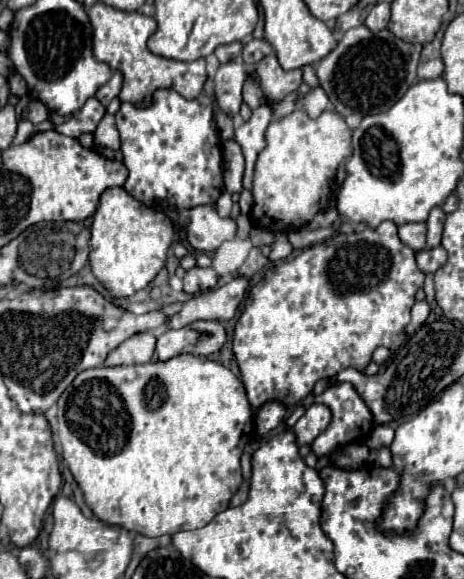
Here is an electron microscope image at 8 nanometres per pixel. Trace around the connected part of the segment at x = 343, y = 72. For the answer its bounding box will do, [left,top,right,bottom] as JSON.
[317,24,419,116]

